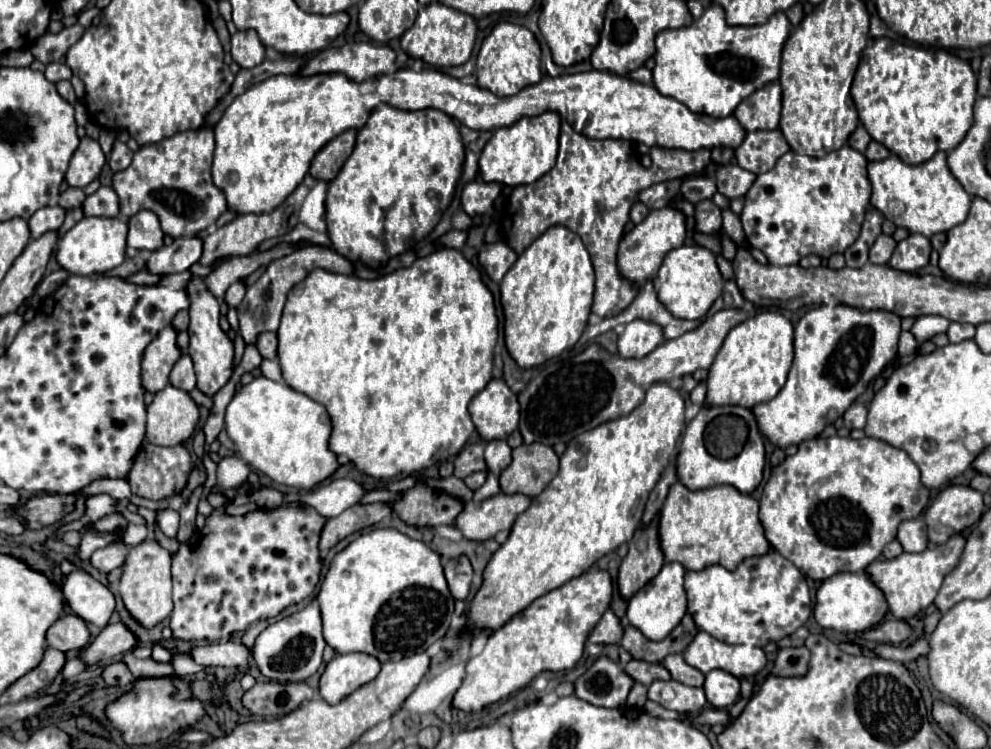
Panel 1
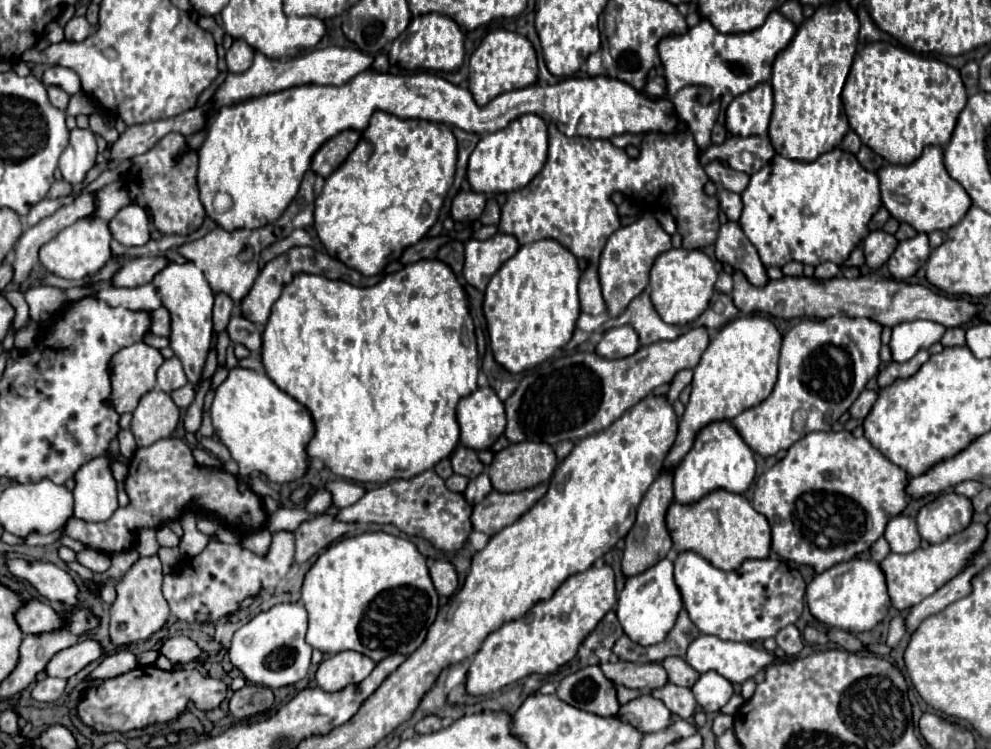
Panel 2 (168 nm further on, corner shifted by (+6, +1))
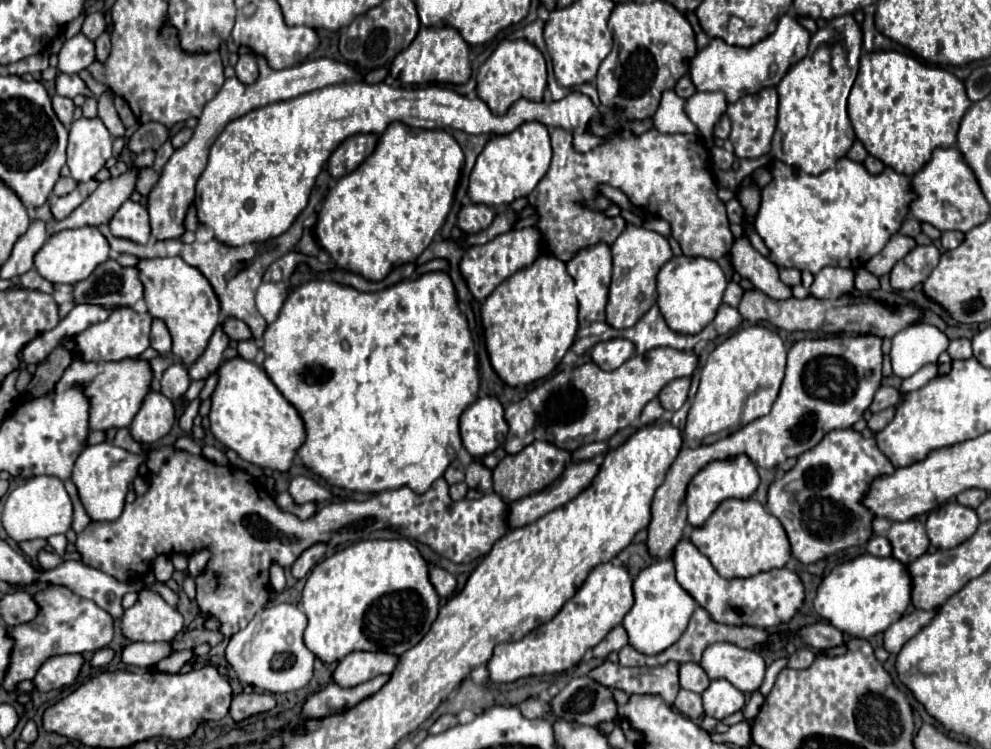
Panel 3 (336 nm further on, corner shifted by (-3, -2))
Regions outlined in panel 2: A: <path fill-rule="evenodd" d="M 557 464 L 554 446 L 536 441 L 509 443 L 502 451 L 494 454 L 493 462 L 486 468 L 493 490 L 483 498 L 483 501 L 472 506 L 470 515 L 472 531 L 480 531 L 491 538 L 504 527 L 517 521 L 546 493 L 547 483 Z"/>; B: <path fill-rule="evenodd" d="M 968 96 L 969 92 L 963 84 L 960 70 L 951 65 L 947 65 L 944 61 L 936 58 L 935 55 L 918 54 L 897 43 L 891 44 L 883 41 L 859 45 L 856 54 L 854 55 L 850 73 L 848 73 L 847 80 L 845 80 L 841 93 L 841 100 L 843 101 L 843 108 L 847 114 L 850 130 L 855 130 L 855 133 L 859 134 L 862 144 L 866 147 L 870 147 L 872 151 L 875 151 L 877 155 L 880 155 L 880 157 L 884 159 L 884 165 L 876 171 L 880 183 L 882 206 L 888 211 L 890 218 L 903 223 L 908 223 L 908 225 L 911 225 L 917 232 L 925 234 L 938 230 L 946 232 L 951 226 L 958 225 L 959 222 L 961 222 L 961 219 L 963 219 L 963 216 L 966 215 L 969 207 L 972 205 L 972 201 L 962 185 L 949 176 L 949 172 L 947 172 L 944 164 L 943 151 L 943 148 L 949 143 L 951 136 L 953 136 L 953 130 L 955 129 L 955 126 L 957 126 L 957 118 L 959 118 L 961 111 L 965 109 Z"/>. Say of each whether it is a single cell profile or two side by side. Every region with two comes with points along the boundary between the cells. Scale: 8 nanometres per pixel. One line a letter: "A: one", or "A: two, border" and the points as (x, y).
A: two, border (546, 483), (537, 484), (518, 491), (501, 492), (493, 490)
B: two, border (942, 148), (937, 145), (928, 145), (913, 162), (906, 164), (885, 163)

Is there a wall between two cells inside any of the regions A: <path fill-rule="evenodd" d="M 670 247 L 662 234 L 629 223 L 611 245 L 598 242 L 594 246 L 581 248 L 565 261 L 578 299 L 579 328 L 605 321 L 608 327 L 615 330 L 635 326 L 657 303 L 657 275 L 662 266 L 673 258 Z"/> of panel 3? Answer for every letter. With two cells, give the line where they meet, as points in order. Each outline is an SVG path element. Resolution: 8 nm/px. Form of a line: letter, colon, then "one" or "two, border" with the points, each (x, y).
A: two, border (611, 245), (612, 272), (607, 302), (604, 308), (605, 320)

